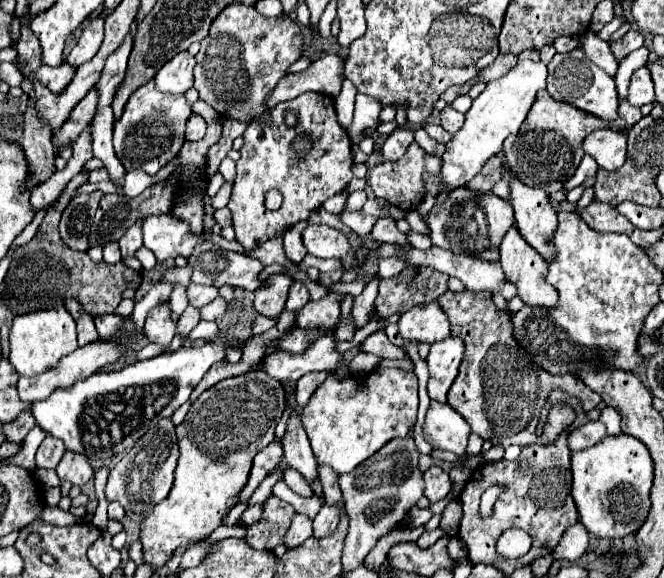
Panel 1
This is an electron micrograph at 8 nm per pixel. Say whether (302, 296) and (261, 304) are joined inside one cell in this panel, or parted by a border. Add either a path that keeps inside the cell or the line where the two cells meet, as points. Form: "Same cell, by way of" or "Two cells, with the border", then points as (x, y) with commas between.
Two cells, with the border (285, 309), (289, 288), (293, 280)

